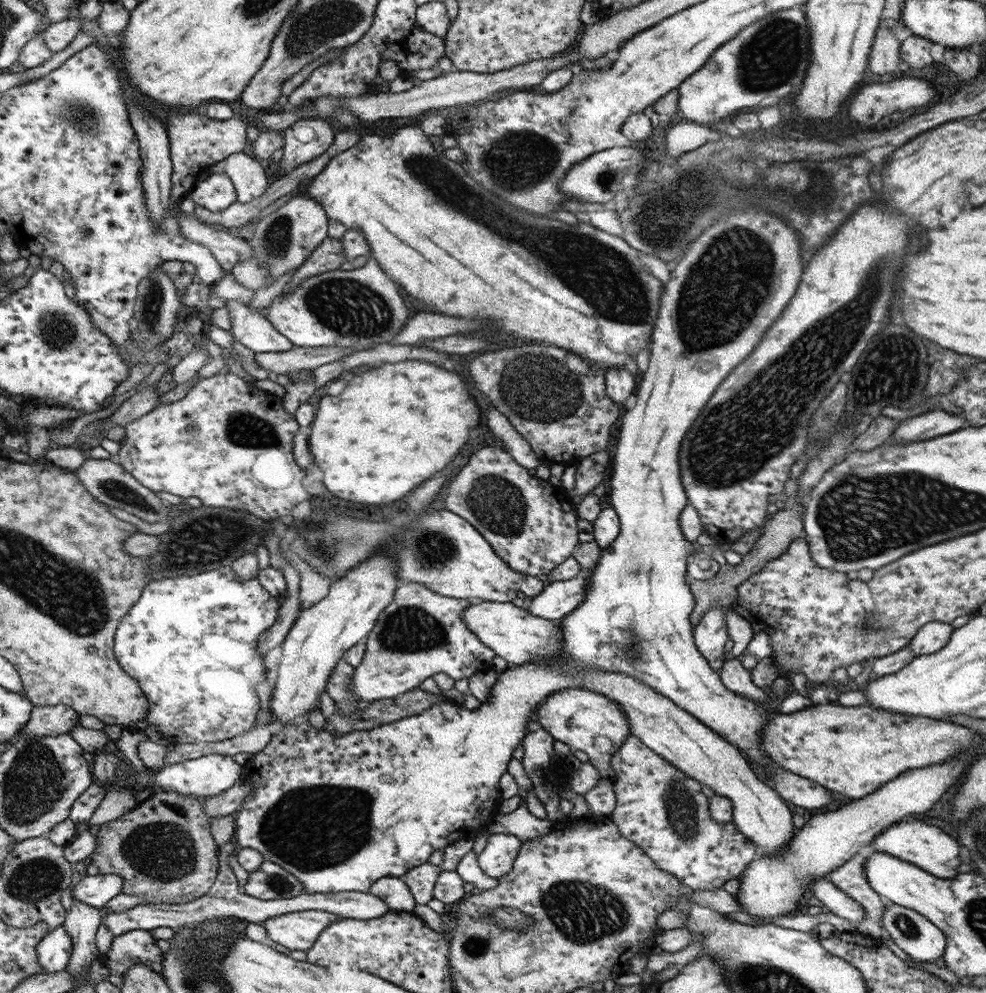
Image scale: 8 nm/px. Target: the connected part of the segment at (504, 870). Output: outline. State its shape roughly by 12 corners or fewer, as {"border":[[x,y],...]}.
{"border":[[488,832],[477,857],[492,878],[507,875],[521,850],[513,834]]}

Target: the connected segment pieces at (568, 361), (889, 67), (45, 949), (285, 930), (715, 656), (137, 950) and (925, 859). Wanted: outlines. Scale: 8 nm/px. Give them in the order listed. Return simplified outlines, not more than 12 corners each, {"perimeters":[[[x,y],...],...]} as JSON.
{"perimeters":[[[554,345],[480,353],[470,376],[544,461],[606,449],[605,370]],[[879,28],[871,46],[868,72],[894,75],[902,61],[900,40]],[[63,925],[38,944],[42,973],[65,970],[72,936]],[[324,910],[263,921],[271,944],[312,949],[338,921]],[[712,607],[694,628],[697,650],[720,672],[728,641],[725,610]],[[148,930],[114,937],[101,960],[123,975],[138,964],[160,975],[162,950]],[[920,820],[894,822],[875,852],[956,878],[960,844]]]}

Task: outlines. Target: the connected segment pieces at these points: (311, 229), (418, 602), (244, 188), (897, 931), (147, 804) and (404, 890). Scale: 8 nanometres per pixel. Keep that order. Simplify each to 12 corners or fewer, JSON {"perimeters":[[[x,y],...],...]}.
{"perimeters":[[[306,194],[254,223],[236,282],[253,292],[300,267],[327,238]],[[400,586],[365,640],[352,694],[380,701],[494,650],[464,623],[480,600]],[[237,152],[210,169],[236,186],[240,204],[269,188],[262,164]],[[888,900],[881,925],[918,962],[943,958],[946,937],[914,910]],[[153,793],[101,825],[101,874],[150,903],[214,886],[202,799]],[[399,877],[379,878],[369,893],[390,911],[412,913],[410,888]]]}

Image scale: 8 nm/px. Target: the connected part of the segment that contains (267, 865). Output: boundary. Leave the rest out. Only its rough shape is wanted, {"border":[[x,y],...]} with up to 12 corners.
{"border":[[264,859],[244,892],[260,900],[300,896],[305,884]]}

